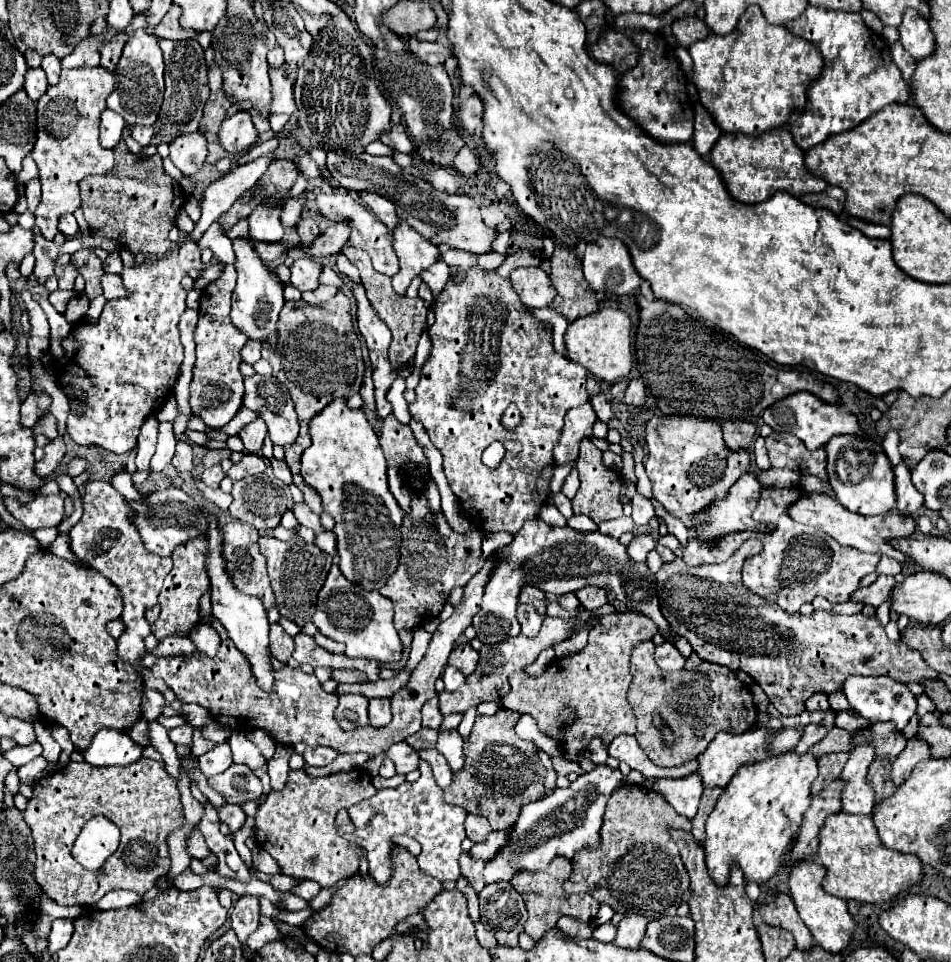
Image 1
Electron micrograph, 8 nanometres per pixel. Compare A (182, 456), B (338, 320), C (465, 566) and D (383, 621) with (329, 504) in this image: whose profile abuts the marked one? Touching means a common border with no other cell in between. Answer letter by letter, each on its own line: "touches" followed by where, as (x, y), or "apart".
A: apart
B: touches (308, 447)
C: touches (399, 552)
D: touches (352, 581)

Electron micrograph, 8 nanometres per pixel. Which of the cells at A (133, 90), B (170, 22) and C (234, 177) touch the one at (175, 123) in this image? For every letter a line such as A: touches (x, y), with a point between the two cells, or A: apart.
A: touches (157, 116)
B: touches (176, 40)
C: apart

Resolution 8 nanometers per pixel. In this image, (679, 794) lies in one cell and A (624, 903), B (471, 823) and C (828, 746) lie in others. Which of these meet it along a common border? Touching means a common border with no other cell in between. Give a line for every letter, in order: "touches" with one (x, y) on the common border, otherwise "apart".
A: touches (671, 806)
B: apart
C: apart

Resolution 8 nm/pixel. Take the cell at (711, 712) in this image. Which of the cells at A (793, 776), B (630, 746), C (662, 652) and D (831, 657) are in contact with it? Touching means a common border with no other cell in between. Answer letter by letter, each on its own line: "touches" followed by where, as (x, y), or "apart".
A: apart
B: touches (654, 762)
C: touches (663, 668)
D: touches (711, 662)

